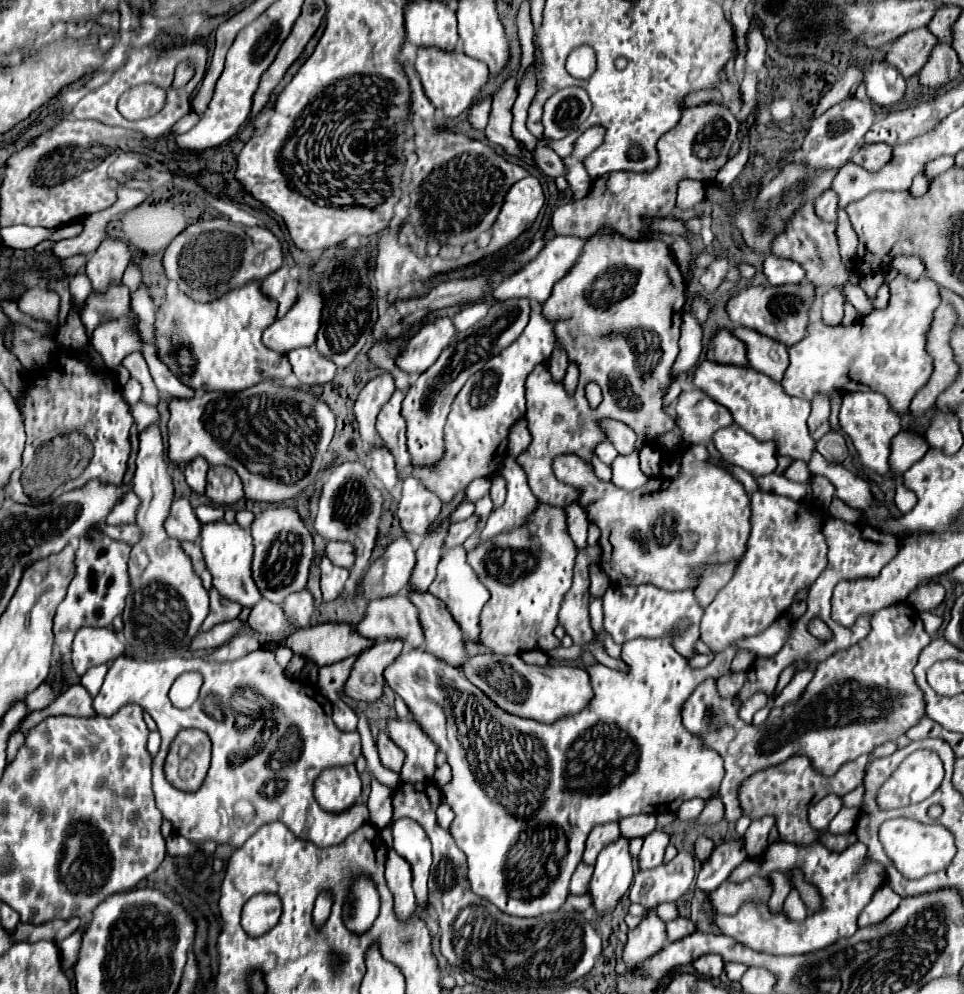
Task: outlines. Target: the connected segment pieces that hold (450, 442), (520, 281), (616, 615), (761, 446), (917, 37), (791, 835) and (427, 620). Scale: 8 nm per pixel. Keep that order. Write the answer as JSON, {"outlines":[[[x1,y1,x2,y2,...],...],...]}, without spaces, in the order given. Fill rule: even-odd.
{"outlines":[[[532,305,530,323,522,335,508,345,500,355,492,357,482,371,474,373,456,395,446,427,444,427,444,455,434,467,414,467,412,477,420,479,428,491,440,497,444,505,464,491,470,481,478,477,490,477,508,449,510,429,526,417,524,381,538,363,546,363,554,351,552,323,540,313,540,305]],[[554,237,552,241,548,241,548,245,540,251,540,255,536,259,532,259,530,263,526,263,526,267,522,267,522,271,504,279,492,291,492,299,506,301,512,297,528,297,528,299,544,303,550,297,552,287,574,267,574,261,582,255,582,247,586,245,586,241,588,241,588,237,582,237,582,239,580,237]],[[638,585,638,587,610,587,604,595,604,627,616,643,626,643,630,637,670,637,674,631,672,645,684,655,694,655,694,643,700,639,700,619,704,609,694,599,690,589,684,591,666,591,654,585],[688,619,690,625,684,631,676,633,678,621]],[[736,423,714,433,714,445,726,463,746,469,756,479,776,469,776,443,758,441]],[[926,27,912,29,890,43,886,61,894,65,902,73,902,77,908,79,922,69,930,55,930,47,934,47,936,41,936,35,930,33]],[[795,755,780,765,762,769,754,775,750,775,738,789,738,801,746,817,750,819,762,819,766,815,772,815,776,819,776,827,780,831,780,837,798,845,810,845,816,843,818,831,814,831,808,825,808,807,812,801,820,801,822,797,834,793,838,797,850,793,858,785,862,785,864,769,868,765,868,757,862,755,844,767,832,777,825,777,813,768,811,761,806,756]],[[410,589,408,599,418,609,418,619,422,623,426,639,424,649,444,661,462,665,462,661,466,659,464,637,458,623,454,623,452,615,448,613,446,605,428,591,422,593]]]}

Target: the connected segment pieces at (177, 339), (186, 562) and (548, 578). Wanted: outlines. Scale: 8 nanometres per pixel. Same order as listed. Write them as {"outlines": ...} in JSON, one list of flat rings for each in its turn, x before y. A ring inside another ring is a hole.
{"outlines":[[[250,281,210,303,196,303,178,291,174,297,166,297,156,309,154,345,158,357,192,389,242,391,264,379,296,387,297,379,286,355,266,349,260,341,264,329,274,323,276,309,278,303,262,293,260,281]],[[158,423,150,425,140,435,140,451,136,459,134,493,140,499,136,511,136,525,140,527,140,541,132,547,128,571,130,571,130,593,124,609,124,637,130,647,136,647,148,655,166,653,186,647,198,633,202,621,208,615,208,591,202,587,200,577,194,573,188,555,184,553,178,539,168,537,164,523,170,515,174,499,172,479,168,465,164,467,164,445]],[[540,503,526,525,470,551,468,563,490,591,490,599,480,613,480,643,502,655,558,647,560,641,554,637,554,629,562,597,572,585,574,557,576,547,566,531,564,509,544,503]]]}

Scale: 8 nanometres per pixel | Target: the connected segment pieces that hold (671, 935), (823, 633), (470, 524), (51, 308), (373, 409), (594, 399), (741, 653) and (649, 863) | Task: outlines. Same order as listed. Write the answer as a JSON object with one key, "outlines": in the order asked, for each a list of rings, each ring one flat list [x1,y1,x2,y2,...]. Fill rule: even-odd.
{"outlines":[[[674,919,666,923,666,931,668,931,668,941,672,943,694,933,694,923,690,919]],[[814,617,812,621,810,621,810,635,814,633,814,637,816,639,820,639,820,641,828,641,832,635,832,631,830,631,830,627,822,621,822,619,818,619,818,617]],[[472,515,470,519,466,521,458,521,458,523,452,523,450,529,448,529,448,539,446,539,446,549,452,549,452,547,458,547,462,545,474,531,476,531,476,525,478,525,478,515]],[[30,289,20,299,20,311,32,315,34,319,53,322,58,316,60,297,54,291]],[[382,373,382,375,374,377,372,381,368,381,368,385,360,391,358,401,354,405,354,415,356,415,356,421,360,425,362,441,366,445,370,445,370,443,384,445,382,439,378,439,374,423,376,423,376,415,378,415,382,403,386,403,390,399,394,389,396,389,394,377,390,373]],[[594,382,589,383,585,388,585,393,590,407,592,409,595,409,602,401,602,392,600,387]],[[739,649,732,661,732,671,746,671,755,661,755,655,745,649]],[[654,829,652,833,648,833,644,837,644,847,638,855,638,869,654,869,658,865,662,865,662,857,664,857,664,849,668,847,668,835,660,829]]]}

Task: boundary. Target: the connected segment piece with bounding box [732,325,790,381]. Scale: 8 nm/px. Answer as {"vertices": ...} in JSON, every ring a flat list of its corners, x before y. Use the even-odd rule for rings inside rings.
{"vertices":[[742,325,734,327,732,331,742,343,746,343,746,357,748,363,756,369,762,371,764,375,772,377,774,381,782,381,784,371,790,365,788,359,788,347,784,343,778,343,770,337,760,335,758,331,746,329]]}

